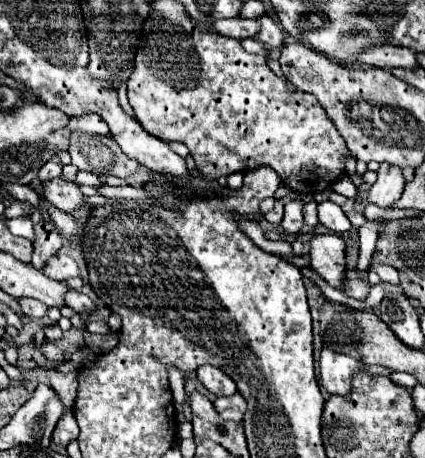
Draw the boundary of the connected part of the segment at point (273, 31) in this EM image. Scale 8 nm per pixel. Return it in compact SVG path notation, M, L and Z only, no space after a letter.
M260 16L258 22L260 22L262 30L260 30L260 34L256 36L256 40L262 42L268 50L280 48L280 46L284 44L284 32L282 32L282 28L280 28L272 18L268 18L268 16Z

